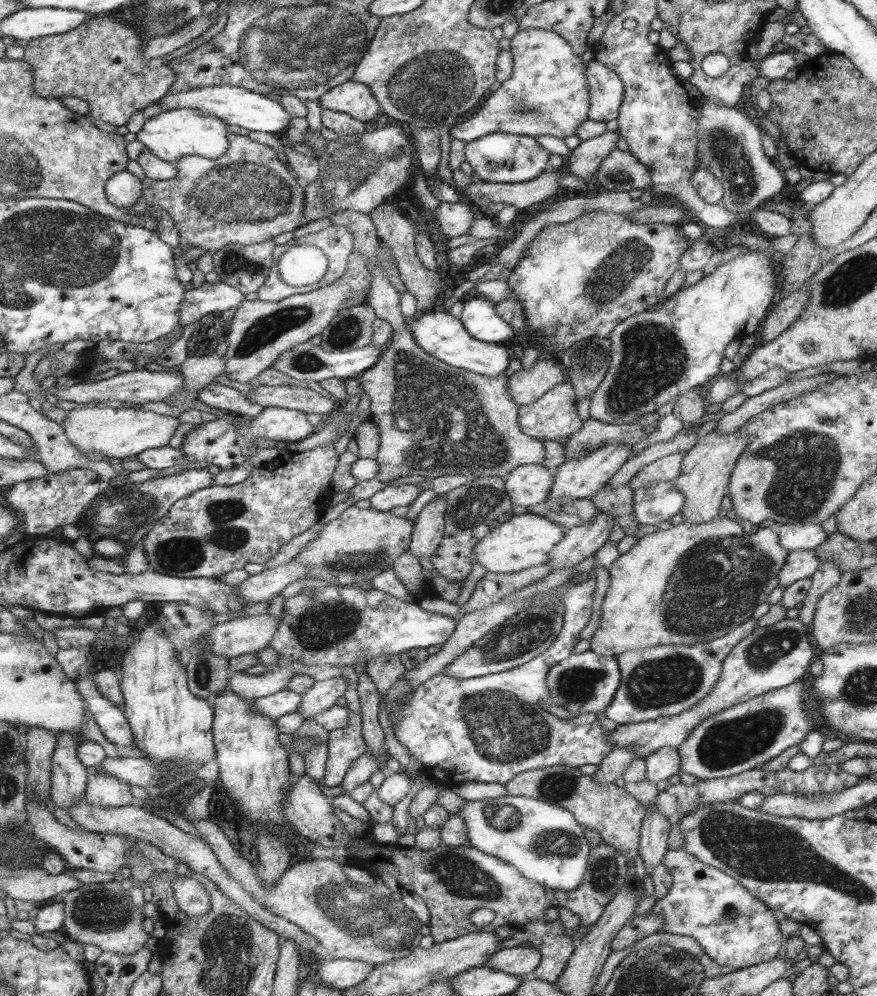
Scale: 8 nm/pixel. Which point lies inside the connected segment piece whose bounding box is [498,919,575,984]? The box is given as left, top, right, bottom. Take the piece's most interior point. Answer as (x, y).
(555, 948)

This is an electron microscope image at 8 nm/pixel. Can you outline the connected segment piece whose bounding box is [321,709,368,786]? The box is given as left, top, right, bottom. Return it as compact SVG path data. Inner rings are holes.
M349 711L349 723L344 728L329 731L324 786L338 786L357 758L368 751L363 739L360 711Z

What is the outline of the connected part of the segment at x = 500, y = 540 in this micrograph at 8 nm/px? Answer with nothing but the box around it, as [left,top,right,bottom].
[473,512,566,574]

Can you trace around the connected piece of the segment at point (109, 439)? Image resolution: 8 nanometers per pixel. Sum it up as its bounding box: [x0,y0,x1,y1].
[61,405,178,458]

